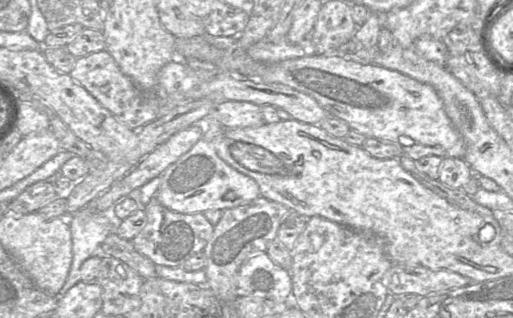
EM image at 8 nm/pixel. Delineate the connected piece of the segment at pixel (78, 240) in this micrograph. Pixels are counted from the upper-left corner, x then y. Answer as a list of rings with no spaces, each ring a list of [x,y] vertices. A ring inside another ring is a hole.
[[[86,207],[73,214],[65,214],[72,236],[72,263],[65,284],[58,292],[65,294],[80,281],[79,270],[84,261],[98,250],[105,238],[115,232],[116,219],[112,208],[100,213],[89,212]]]

